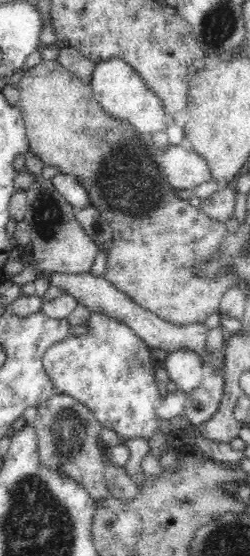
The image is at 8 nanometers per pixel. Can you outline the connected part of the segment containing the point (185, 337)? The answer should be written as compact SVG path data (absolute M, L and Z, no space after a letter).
M41 270L37 271L37 276L48 274L51 276L51 287L59 287L65 294L71 296L78 302L89 309L105 314L106 317L114 318L116 321L122 322L129 326L140 338L147 342L151 348L162 349L167 353L173 353L177 349L189 349L195 352L202 361L206 372L210 373L225 373L225 353L222 350L209 354L207 352L207 345L205 344L207 329L203 324L191 325L172 325L170 322L159 318L155 313L150 313L136 305L123 290L116 289L109 281L102 277L95 277L91 272L73 275L73 274L59 274L47 273Z

